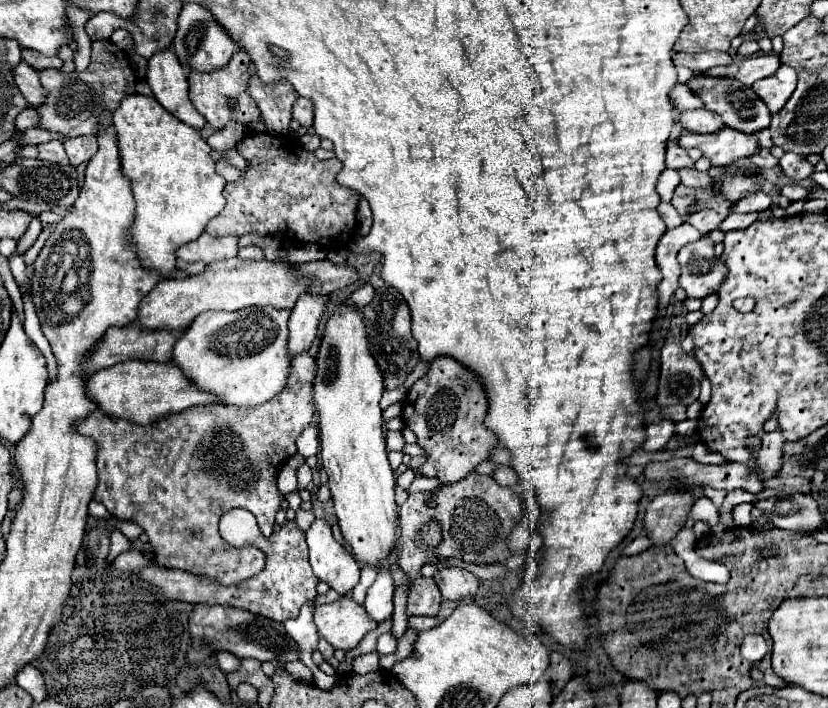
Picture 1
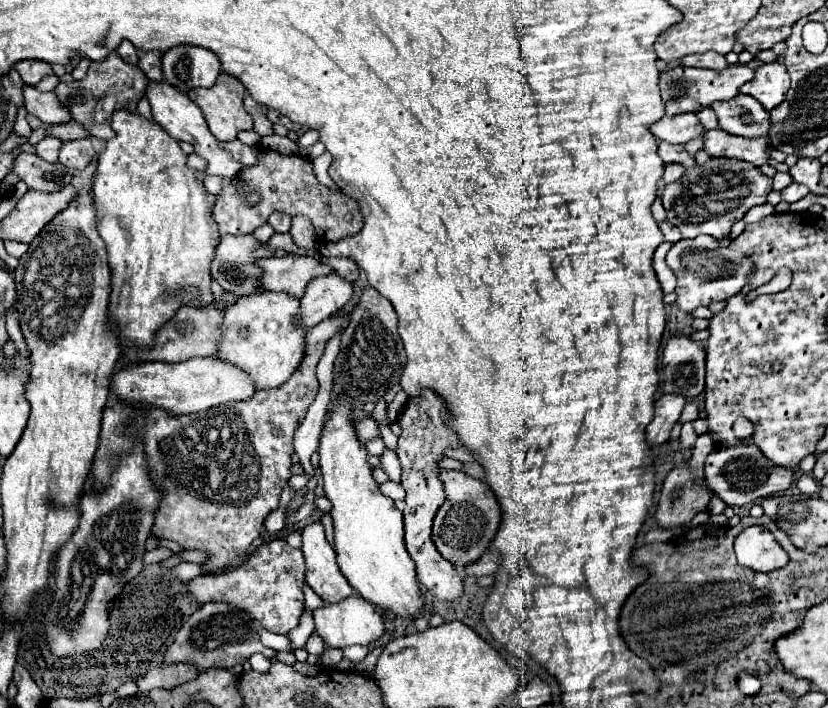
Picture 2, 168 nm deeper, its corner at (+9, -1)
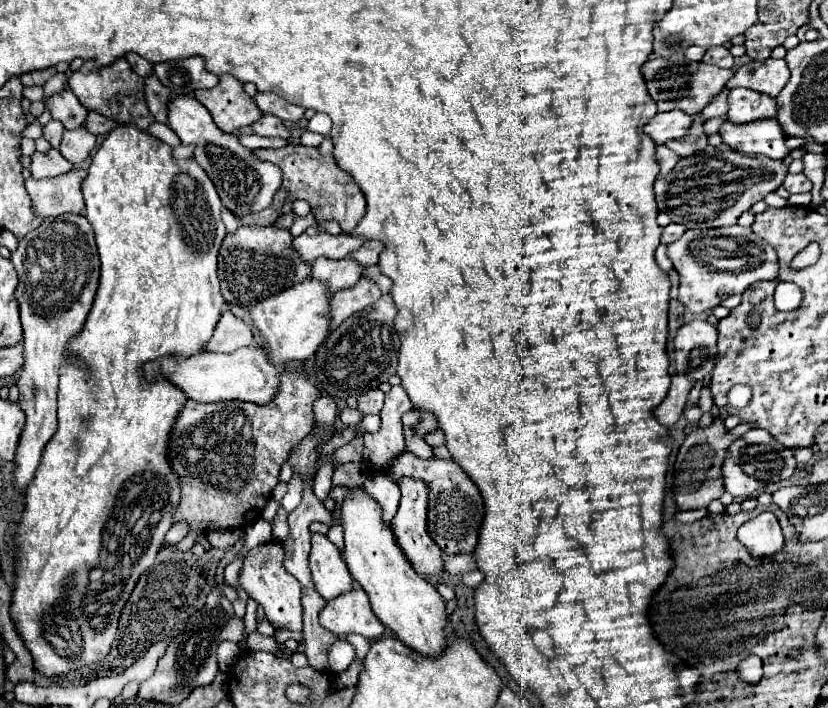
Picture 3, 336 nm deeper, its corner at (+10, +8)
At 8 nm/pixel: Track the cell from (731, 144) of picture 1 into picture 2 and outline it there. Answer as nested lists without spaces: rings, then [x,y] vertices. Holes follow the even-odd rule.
[[[721,128],[705,132],[705,146],[711,156],[725,156],[751,162],[753,166],[763,166],[769,162],[769,136],[765,138],[741,138],[727,134]]]

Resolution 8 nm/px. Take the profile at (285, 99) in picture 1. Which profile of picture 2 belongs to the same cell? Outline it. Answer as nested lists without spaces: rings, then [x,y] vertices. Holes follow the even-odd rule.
[[[245,96],[245,110],[253,116],[253,130],[259,134],[259,136],[269,136],[273,134],[273,124],[267,120],[267,114],[265,114],[265,106],[257,104],[253,98]]]

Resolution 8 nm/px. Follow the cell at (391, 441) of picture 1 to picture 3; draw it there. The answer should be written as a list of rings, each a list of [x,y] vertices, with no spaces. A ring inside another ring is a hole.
[[[346,407],[342,413],[340,413],[340,421],[346,425],[346,427],[358,427],[360,421],[362,421],[362,411],[360,409],[350,409]]]

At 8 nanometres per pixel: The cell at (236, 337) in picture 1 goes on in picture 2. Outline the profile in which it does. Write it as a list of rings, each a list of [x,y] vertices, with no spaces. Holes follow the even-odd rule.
[[[261,292],[239,298],[223,312],[223,340],[217,358],[243,368],[257,388],[279,388],[305,356],[305,332],[299,322],[299,298]]]

